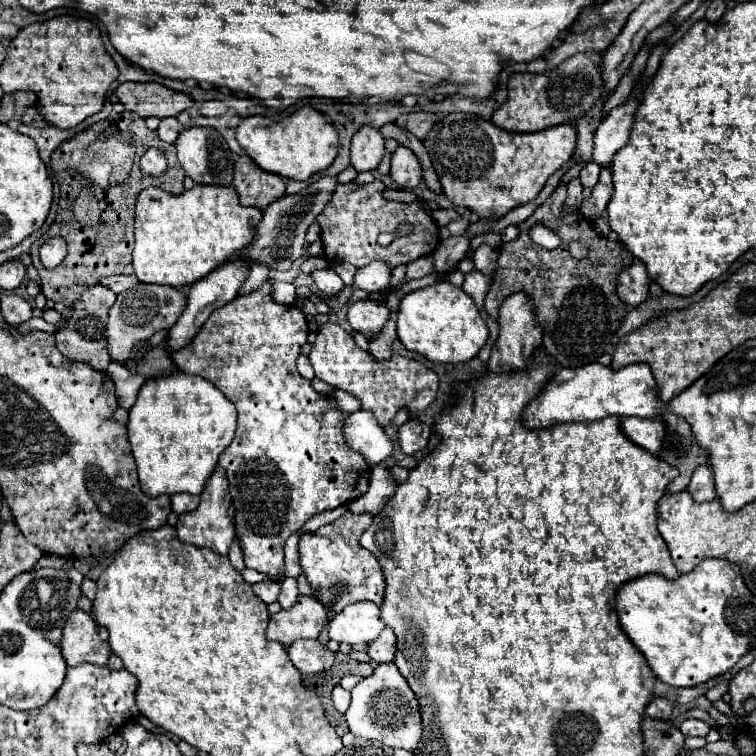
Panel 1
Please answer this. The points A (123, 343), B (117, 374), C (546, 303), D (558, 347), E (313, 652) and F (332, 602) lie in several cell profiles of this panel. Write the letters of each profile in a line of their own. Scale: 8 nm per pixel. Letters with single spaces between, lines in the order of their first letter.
A
B
C D
E
F

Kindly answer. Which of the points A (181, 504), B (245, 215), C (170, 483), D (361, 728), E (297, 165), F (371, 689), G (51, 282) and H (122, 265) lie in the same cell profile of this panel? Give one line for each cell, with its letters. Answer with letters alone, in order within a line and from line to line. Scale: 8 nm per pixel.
A
B
C
D F
E
G H

